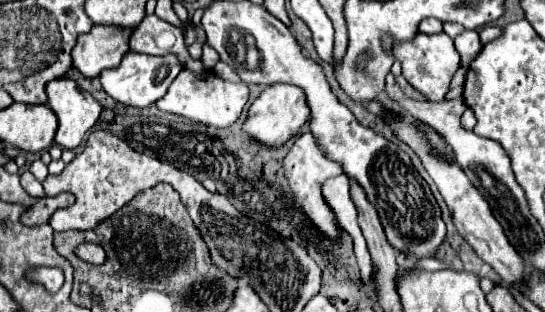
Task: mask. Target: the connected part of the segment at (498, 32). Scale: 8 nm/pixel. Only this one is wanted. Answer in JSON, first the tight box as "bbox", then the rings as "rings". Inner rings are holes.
{"bbox":[480,24,502,44],"rings":[[[488,24],[488,26],[480,28],[480,40],[482,40],[482,44],[488,44],[490,40],[494,40],[498,36],[502,36],[502,28],[496,26],[496,24]]]}

